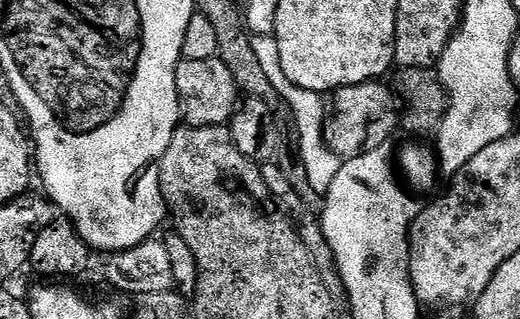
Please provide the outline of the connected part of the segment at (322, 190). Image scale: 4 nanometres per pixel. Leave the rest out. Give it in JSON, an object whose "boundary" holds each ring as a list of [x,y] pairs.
{"boundary":[[[274,35],[251,36],[250,41],[252,51],[256,54],[268,80],[276,87],[276,91],[280,93],[281,97],[292,108],[292,112],[294,112],[294,119],[297,125],[299,155],[306,168],[312,189],[314,189],[316,195],[319,197],[327,196],[343,162],[336,153],[330,151],[324,141],[324,119],[327,116],[325,100],[321,94],[298,87],[297,84],[291,83],[290,79],[286,78],[285,73],[282,71],[281,55],[279,54],[277,39]]]}

